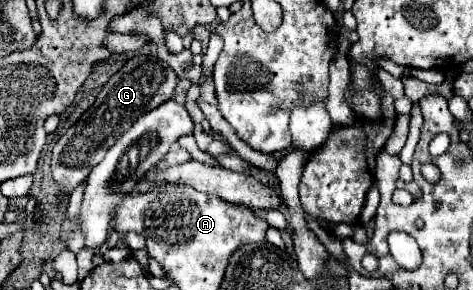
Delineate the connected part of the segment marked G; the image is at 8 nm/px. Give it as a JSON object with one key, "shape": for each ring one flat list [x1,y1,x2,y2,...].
{"shape":[[136,55,128,59,116,75,108,79,108,83,102,87,92,107,82,115,86,119,80,119,76,125,72,125,52,149,50,167,52,167,54,183,58,185,60,191,56,209,60,211,68,209,70,191,74,191,88,177,92,167,100,163,100,159,104,159,112,143,116,143,116,139,124,135,124,131,128,131,128,127,132,127,132,123,140,115,172,99,176,83,178,77,174,69,166,65,162,59,158,59,156,55]]}

